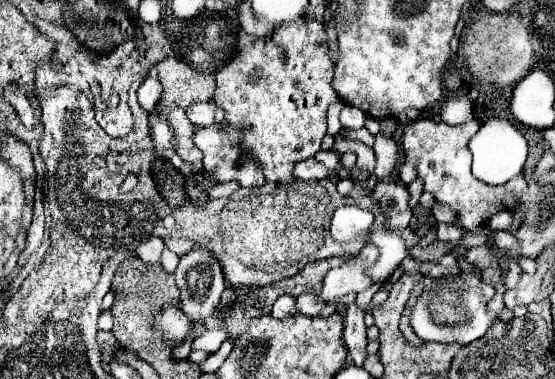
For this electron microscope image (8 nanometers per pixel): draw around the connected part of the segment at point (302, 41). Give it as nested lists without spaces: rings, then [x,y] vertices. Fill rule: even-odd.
[[[299,19],[297,23],[285,23],[273,31],[271,37],[257,39],[253,45],[237,53],[217,75],[215,103],[225,111],[225,119],[243,131],[243,149],[253,157],[269,183],[291,183],[293,167],[299,161],[313,157],[321,149],[321,139],[327,133],[327,109],[339,99],[331,87],[335,63],[329,57],[327,33],[319,21]]]

